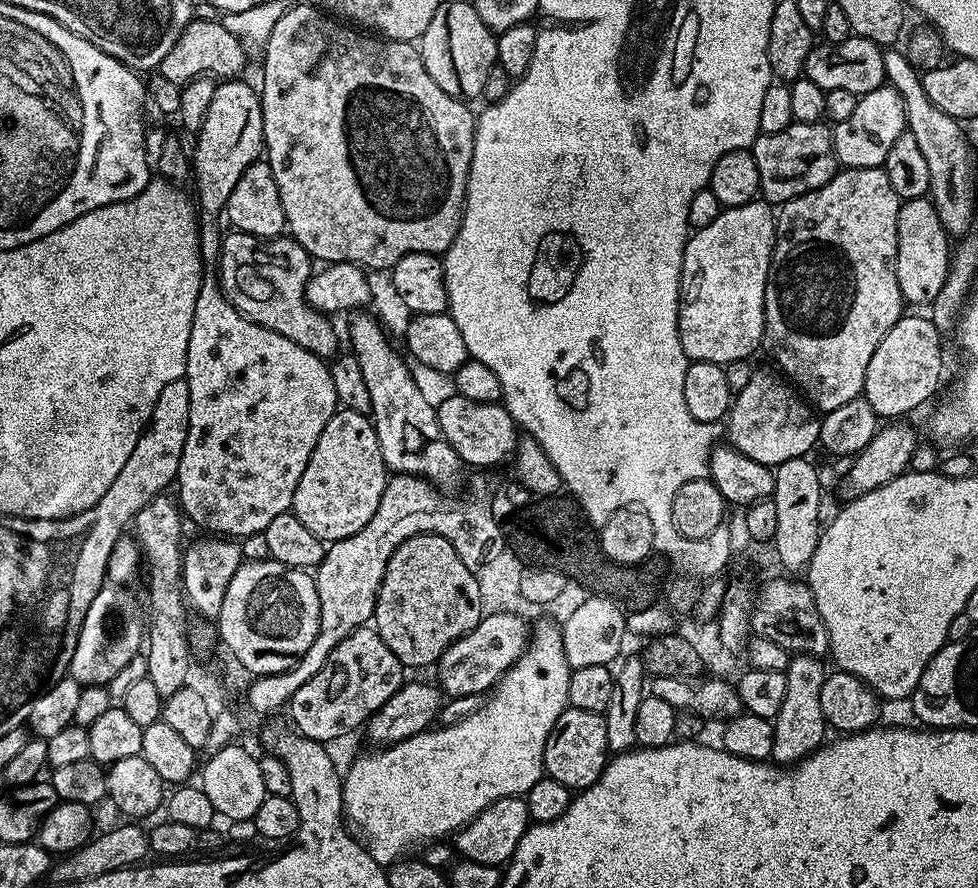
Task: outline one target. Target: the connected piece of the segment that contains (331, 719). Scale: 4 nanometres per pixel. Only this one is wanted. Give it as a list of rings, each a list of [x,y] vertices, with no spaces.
[[[365,626],[354,630],[349,636],[342,638],[342,642],[334,646],[334,650],[330,650],[330,658],[326,658],[322,670],[318,670],[318,674],[314,674],[314,678],[310,678],[310,682],[306,682],[306,686],[302,686],[302,690],[298,690],[298,694],[292,696],[290,711],[292,720],[296,723],[293,724],[295,731],[313,742],[328,742],[324,740],[336,740],[339,736],[354,731],[359,724],[360,727],[367,725],[368,719],[382,706],[386,706],[386,702],[390,702],[390,698],[394,698],[394,694],[400,691],[406,682],[404,675],[404,664],[398,662],[398,658],[394,658],[390,646],[382,642],[375,627]]]

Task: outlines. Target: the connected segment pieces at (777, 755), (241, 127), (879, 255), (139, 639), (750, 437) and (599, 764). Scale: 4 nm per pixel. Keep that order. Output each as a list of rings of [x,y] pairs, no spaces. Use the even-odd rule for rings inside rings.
[[[793,655],[786,674],[786,698],[774,721],[774,750],[771,759],[780,766],[791,766],[805,760],[825,743],[826,725],[822,714],[822,682],[826,675],[821,661],[815,656]]]
[[[244,78],[221,79],[214,90],[214,99],[210,101],[210,110],[206,110],[206,122],[202,122],[202,130],[195,140],[196,153],[191,153],[190,164],[194,169],[194,180],[196,176],[195,199],[202,213],[198,231],[203,275],[198,302],[194,302],[190,346],[186,350],[184,379],[190,390],[190,422],[186,430],[186,446],[182,446],[182,458],[178,462],[176,496],[185,517],[210,531],[207,533],[243,538],[264,532],[271,519],[291,509],[302,470],[306,470],[310,454],[314,454],[314,446],[318,446],[318,438],[322,430],[326,430],[326,422],[330,422],[338,410],[338,401],[332,369],[321,357],[244,316],[228,301],[220,287],[218,269],[224,236],[216,215],[227,209],[230,194],[234,194],[234,186],[238,186],[238,178],[242,178],[264,152],[259,91],[251,88]]]
[[[879,167],[844,168],[837,171],[833,180],[826,182],[826,186],[822,186],[817,192],[808,192],[805,196],[787,200],[785,204],[779,205],[776,216],[776,246],[772,248],[772,265],[768,268],[768,282],[766,284],[768,295],[764,301],[764,338],[762,344],[765,349],[768,347],[770,355],[776,356],[777,366],[775,365],[775,367],[821,413],[838,410],[838,406],[846,406],[846,402],[857,399],[863,393],[864,375],[866,374],[866,366],[870,366],[870,357],[874,355],[874,350],[878,350],[878,342],[882,342],[884,335],[897,324],[905,311],[906,301],[903,294],[900,293],[898,278],[896,277],[898,210],[901,203],[900,196],[894,194],[894,186],[890,186],[890,178],[884,173],[883,167]]]
[[[105,583],[103,588],[94,594],[94,602],[82,618],[74,654],[68,663],[67,675],[77,680],[81,686],[90,684],[108,685],[110,678],[126,666],[135,656],[141,655],[146,644],[146,612],[140,609],[136,596],[127,587]]]
[[[753,371],[750,383],[741,392],[735,393],[726,417],[727,443],[746,454],[746,458],[769,466],[781,464],[783,460],[795,456],[807,457],[808,451],[817,447],[820,438],[817,413],[797,395],[791,383],[772,372]]]
[[[567,707],[561,711],[550,738],[546,738],[544,751],[544,771],[554,782],[562,782],[569,790],[589,788],[604,772],[604,766],[610,759],[606,740],[606,722],[599,712],[578,710]]]

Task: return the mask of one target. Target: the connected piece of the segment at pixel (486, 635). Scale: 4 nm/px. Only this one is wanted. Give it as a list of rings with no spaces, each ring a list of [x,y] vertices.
[[[494,613],[481,618],[470,634],[458,638],[442,654],[438,665],[439,687],[449,697],[479,696],[495,689],[500,677],[511,670],[528,646],[530,628],[523,619],[523,615],[514,613]]]

